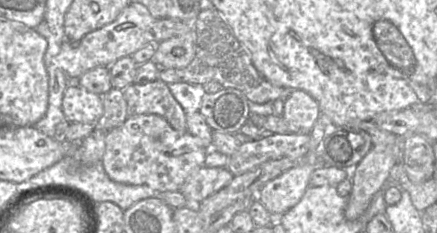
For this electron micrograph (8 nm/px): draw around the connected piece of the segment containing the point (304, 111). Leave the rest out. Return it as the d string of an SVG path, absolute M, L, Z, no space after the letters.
M299 89L289 90L284 99L283 118L288 133L310 134L320 116L318 102L307 92Z

